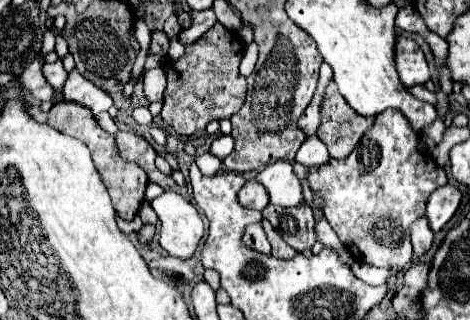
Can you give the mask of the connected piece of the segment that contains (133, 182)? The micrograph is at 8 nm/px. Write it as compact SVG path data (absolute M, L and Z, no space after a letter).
M59 102L55 104L49 112L41 112L39 108L35 106L29 106L29 114L37 120L37 122L43 122L43 124L49 124L53 126L55 130L63 132L63 134L69 134L77 140L81 140L89 150L91 150L91 158L95 162L95 168L97 172L101 174L101 180L103 184L107 186L109 190L109 196L113 200L113 208L117 212L119 218L123 220L133 220L133 216L137 214L143 198L145 198L145 186L147 186L147 174L141 166L137 164L131 164L131 162L125 162L119 152L117 152L117 146L115 146L115 140L113 136L109 136L99 124L97 120L93 118L91 110L77 104L77 102Z

